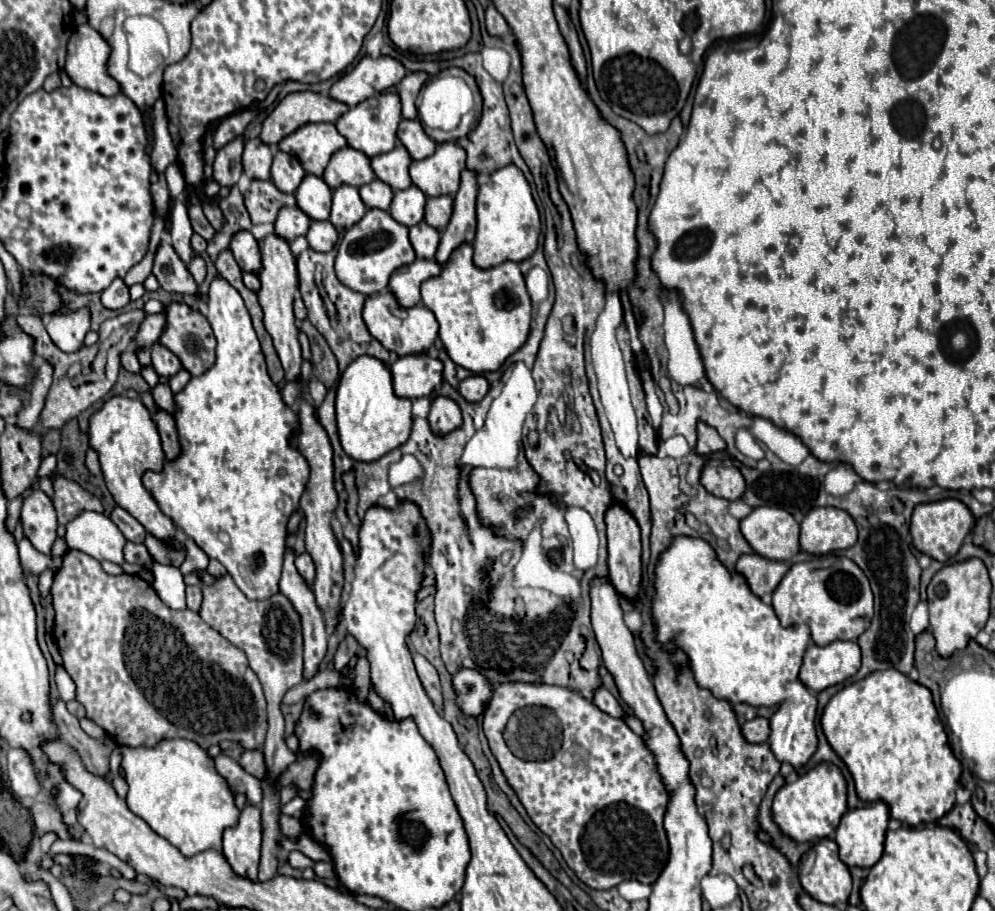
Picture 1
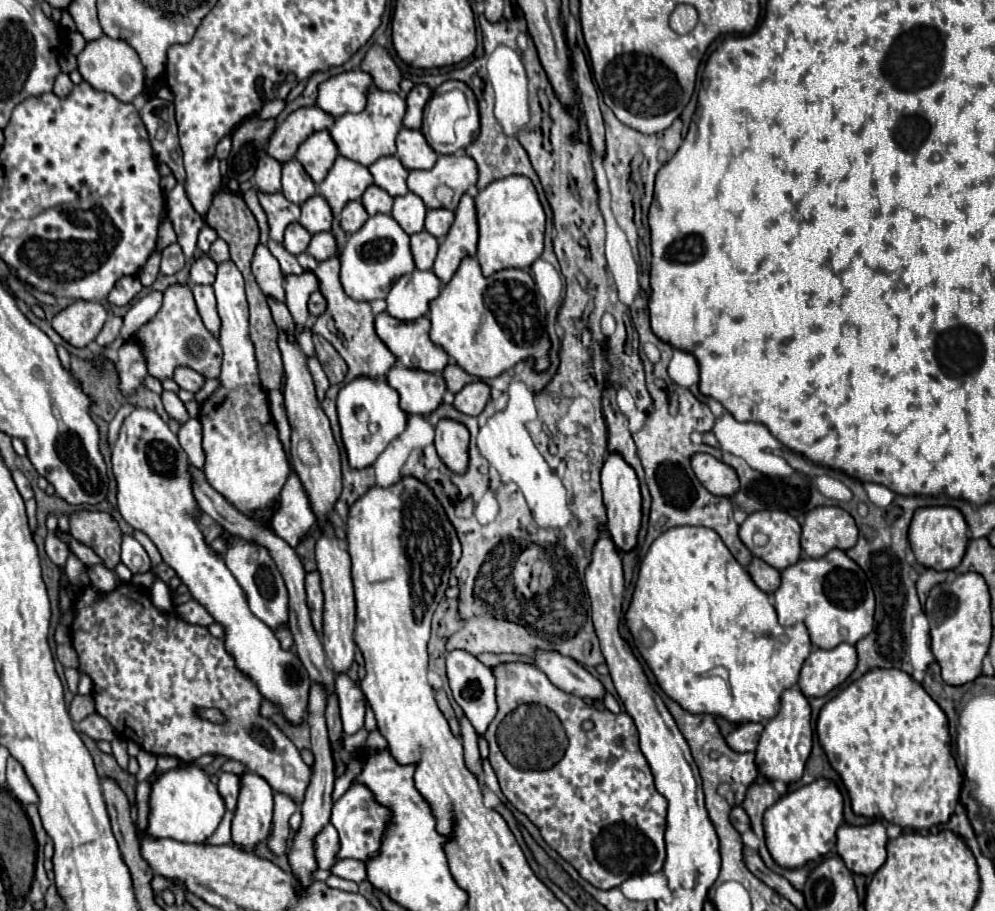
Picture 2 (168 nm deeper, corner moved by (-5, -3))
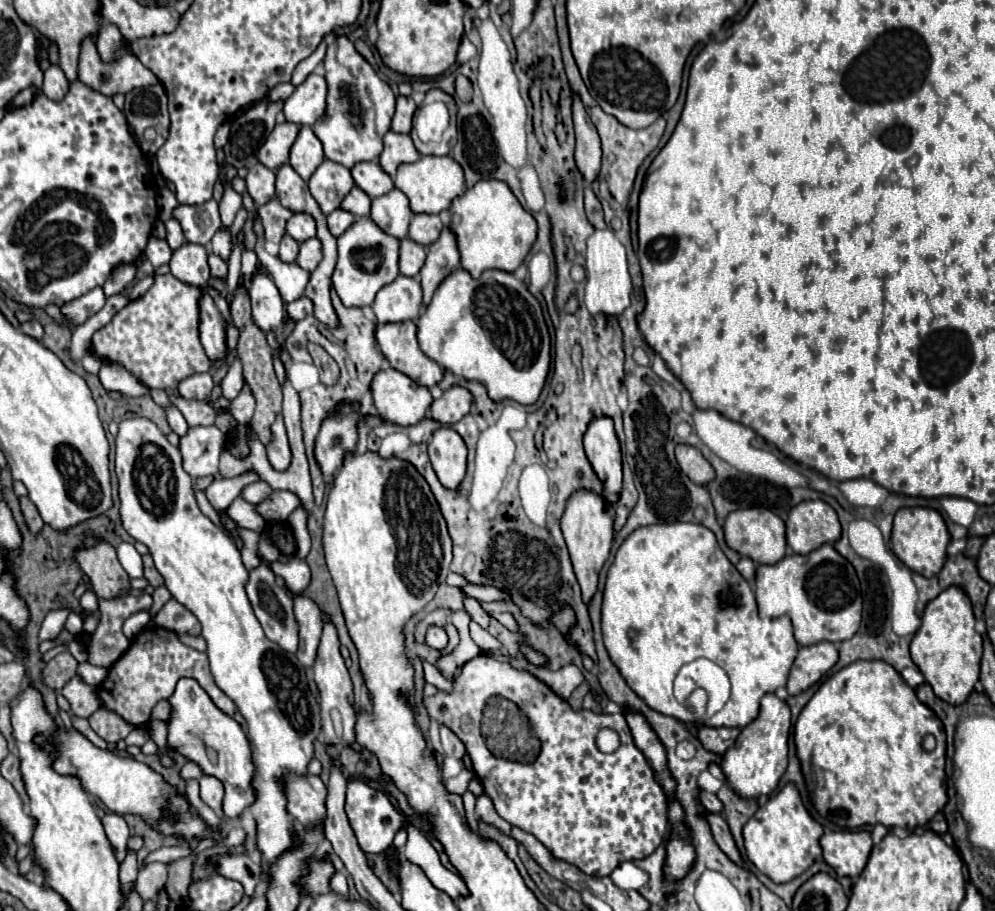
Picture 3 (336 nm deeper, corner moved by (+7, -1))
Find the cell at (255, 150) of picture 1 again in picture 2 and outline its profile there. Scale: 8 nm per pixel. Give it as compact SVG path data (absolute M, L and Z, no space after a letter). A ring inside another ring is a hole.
M264 155L264 159L260 159L254 173L254 181L258 189L264 193L280 191L280 171L282 171L282 165L276 159Z

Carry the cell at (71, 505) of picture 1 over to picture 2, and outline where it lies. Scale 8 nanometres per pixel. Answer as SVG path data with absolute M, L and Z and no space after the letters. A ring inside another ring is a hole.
M82 509L70 515L70 533L74 539L92 547L104 561L108 569L120 563L120 543L122 533L116 519L106 511Z

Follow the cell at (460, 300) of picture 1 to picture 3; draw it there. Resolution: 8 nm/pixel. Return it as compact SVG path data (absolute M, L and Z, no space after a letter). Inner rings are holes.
M464 269L450 273L436 289L424 315L418 319L418 343L442 369L452 371L466 381L484 383L488 397L494 403L516 401L520 405L534 405L550 371L550 333L538 299L512 273L498 269L484 271L480 279L472 279Z

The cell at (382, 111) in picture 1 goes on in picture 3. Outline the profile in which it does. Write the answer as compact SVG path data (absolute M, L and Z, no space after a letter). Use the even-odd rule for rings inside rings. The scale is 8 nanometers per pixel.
M344 35L336 37L336 41L328 45L324 71L324 79L328 83L326 113L312 125L314 135L324 147L324 155L348 169L360 161L376 161L382 153L382 137L388 133L394 115L396 97L392 87L380 79L372 65Z

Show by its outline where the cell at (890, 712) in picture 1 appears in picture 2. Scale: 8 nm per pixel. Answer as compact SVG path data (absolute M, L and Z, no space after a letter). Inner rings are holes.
M872 669L864 673L822 707L816 731L822 749L848 789L856 815L882 817L900 827L930 829L932 825L946 823L954 813L960 799L962 775L950 751L948 719L940 705L908 673L896 669Z

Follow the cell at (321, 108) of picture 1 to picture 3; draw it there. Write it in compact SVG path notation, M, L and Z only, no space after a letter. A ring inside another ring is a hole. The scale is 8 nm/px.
M278 123L274 127L274 131L270 133L268 141L260 147L258 151L258 159L262 165L266 165L268 169L276 171L280 169L280 165L286 165L288 163L288 151L298 135L298 125L294 123Z

